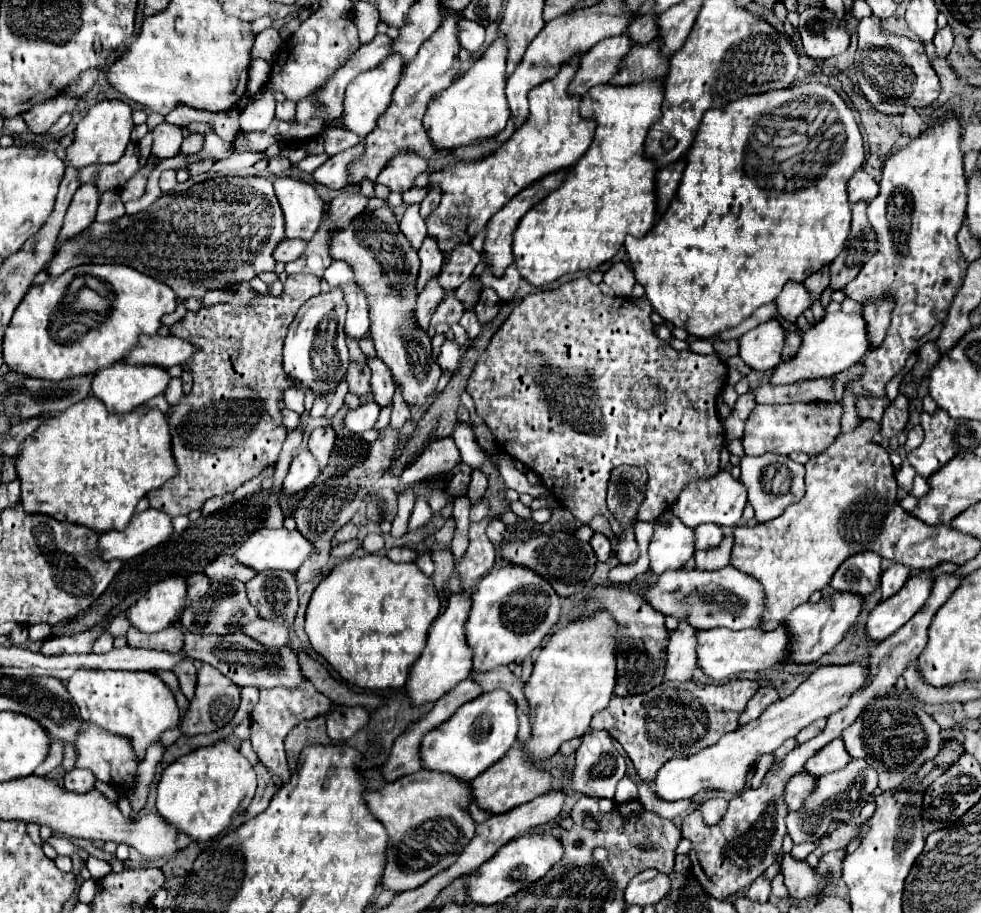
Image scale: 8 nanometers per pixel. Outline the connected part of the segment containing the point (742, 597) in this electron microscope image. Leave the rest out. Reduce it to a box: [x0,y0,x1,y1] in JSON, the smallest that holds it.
[644,566,762,630]

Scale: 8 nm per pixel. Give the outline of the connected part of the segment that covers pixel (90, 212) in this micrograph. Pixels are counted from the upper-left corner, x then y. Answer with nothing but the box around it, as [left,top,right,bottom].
[58,182,100,240]

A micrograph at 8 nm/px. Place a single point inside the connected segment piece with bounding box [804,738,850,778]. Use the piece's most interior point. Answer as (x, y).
(833, 756)

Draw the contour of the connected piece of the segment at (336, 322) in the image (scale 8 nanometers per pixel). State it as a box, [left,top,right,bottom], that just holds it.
[284,290,350,398]

